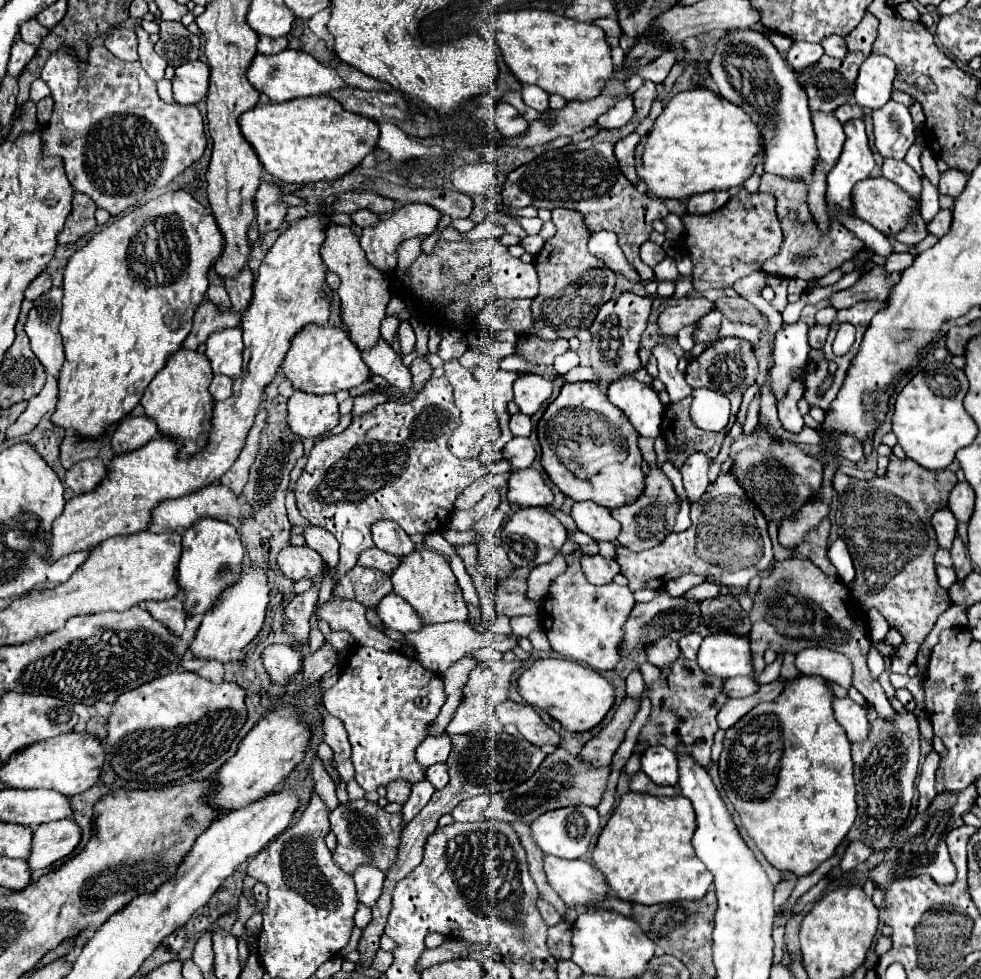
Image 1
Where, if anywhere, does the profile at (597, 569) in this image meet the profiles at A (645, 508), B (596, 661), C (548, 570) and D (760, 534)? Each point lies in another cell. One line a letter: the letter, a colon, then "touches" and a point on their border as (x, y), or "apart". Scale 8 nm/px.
A: apart
B: touches (587, 578)
C: apart
D: touches (618, 564)

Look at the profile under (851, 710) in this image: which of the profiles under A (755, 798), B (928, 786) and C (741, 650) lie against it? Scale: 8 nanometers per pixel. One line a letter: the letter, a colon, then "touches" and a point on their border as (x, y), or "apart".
A: touches (839, 723)
B: apart
C: apart

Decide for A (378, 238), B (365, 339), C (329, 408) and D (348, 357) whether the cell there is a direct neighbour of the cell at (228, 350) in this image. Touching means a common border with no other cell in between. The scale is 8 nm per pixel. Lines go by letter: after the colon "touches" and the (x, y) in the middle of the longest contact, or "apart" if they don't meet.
A: apart
B: apart
C: apart
D: apart

